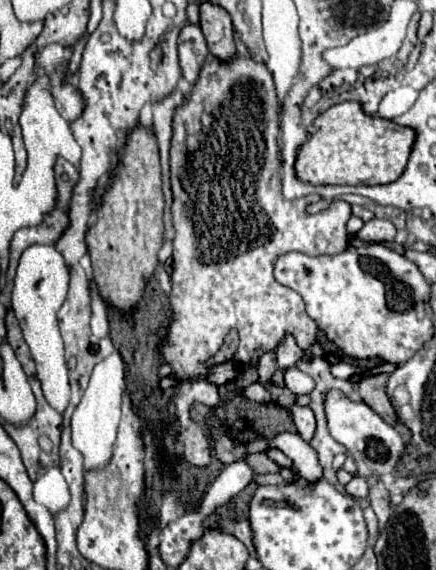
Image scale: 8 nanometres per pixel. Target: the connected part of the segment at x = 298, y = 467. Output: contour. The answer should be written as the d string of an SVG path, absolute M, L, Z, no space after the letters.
M279 434L273 440L251 440L247 444L249 452L263 452L267 446L279 448L287 458L293 460L293 472L299 474L301 478L313 482L319 480L323 476L323 468L319 462L319 456L315 452L315 448L305 442L299 434Z

